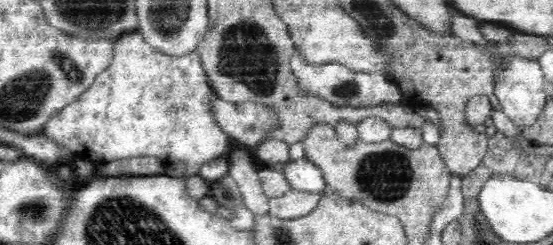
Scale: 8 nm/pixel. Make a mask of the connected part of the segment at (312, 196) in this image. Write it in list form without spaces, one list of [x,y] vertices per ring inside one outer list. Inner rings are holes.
[[[291,188],[285,195],[271,198],[268,201],[268,213],[283,220],[304,217],[317,208],[320,199],[319,193]]]

